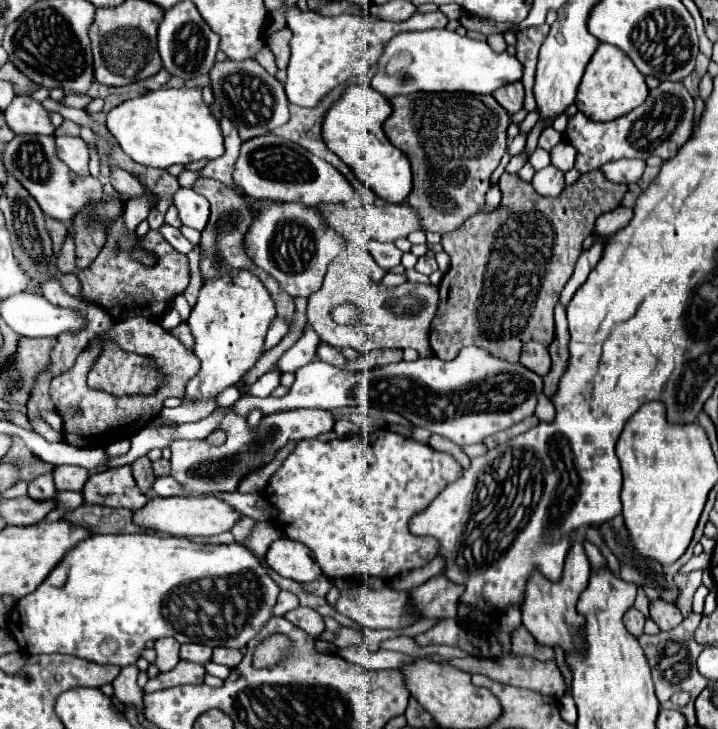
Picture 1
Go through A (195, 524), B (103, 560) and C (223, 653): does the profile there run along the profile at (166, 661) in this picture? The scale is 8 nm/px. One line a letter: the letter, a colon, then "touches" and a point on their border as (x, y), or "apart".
A: apart
B: touches (169, 637)
C: apart

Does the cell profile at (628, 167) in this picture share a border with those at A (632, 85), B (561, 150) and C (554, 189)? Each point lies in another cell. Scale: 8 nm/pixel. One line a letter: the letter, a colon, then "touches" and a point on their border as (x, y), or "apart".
A: apart
B: apart
C: apart

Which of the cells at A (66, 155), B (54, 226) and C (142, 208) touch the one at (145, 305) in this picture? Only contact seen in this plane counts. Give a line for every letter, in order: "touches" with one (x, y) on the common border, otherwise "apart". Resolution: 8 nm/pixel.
A: apart
B: touches (61, 245)
C: touches (125, 229)

